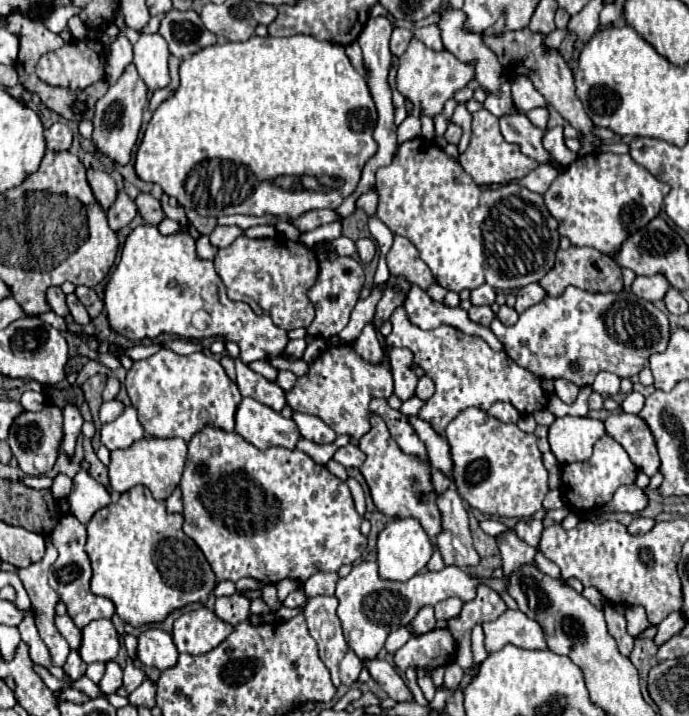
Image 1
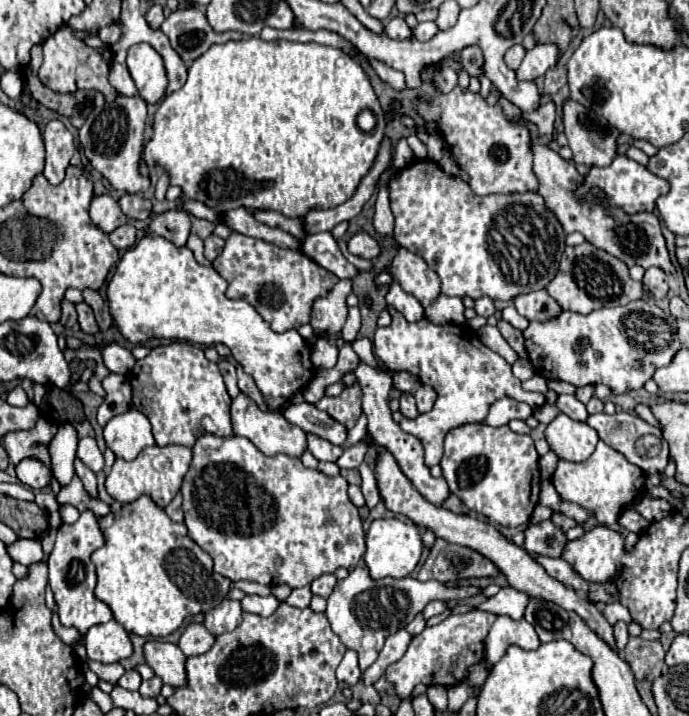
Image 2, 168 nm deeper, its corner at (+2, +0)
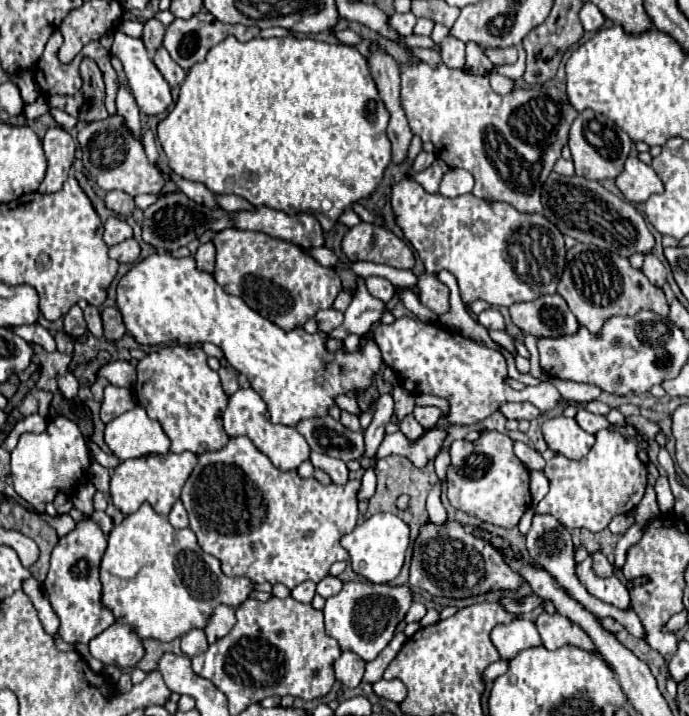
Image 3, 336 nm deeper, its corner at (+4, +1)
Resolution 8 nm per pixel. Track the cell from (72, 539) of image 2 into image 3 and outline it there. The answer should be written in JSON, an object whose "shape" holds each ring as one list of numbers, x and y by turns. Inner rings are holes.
{"shape":[[91,482,81,484,73,496,73,506,83,514,83,520,77,522,75,530,61,536,51,552,51,568,43,588,49,596,49,602,55,614,61,620,59,634,69,644,89,644,93,636,103,632,115,622,111,610,101,606,101,582,99,582,99,562,107,548,107,536,99,528,95,520,91,520,93,512,93,494,95,486]]}

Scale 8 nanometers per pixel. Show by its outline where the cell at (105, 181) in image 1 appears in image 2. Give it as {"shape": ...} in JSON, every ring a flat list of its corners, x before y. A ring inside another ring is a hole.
{"shape":[[95,195,93,197,91,219,103,233,111,233,113,229,127,223,127,217,121,213,117,201,111,195]]}

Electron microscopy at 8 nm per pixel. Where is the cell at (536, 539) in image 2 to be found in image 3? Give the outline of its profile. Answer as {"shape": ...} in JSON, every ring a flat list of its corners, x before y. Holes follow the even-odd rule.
{"shape":[[535,514,533,524,531,524,531,530,527,532,527,550,529,550,529,556,531,556,535,562,539,562,539,566,547,568,547,572,551,572,551,576,555,576,555,580,559,580,559,584,561,584,563,588,567,588,567,592,571,592,571,596,575,596,575,600,579,600,581,604,587,604,587,608,591,608,591,612,595,612,595,616,599,616,599,618,611,616,611,618,615,618,619,624,623,624,633,636,643,638,641,620,639,620,639,616,635,616,633,610,619,610,619,608,615,608,615,606,611,606,611,604,605,604,605,602,601,602,601,600,595,600,595,598,579,584,579,580,575,580,575,574,571,572,571,568,575,566,571,534,569,534,569,530,567,530,559,520,555,520,553,516]]}

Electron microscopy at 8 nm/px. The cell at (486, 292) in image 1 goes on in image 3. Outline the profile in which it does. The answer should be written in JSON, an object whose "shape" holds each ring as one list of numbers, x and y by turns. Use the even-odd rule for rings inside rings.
{"shape":[[487,308,487,310,483,310,483,312,477,316,477,320,479,320,485,328,491,328,491,330,503,330,503,328,505,328,503,316,501,316,501,312,499,312,497,308]]}

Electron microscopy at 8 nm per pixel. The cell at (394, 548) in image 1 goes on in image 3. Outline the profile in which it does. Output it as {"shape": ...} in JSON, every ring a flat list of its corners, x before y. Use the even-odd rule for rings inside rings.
{"shape":[[379,512,367,518,363,524,355,526,353,532,345,534,341,538,341,546,347,548,351,556,351,566,357,574,375,584,391,582,397,578,405,562,405,554,409,548,409,526,395,514]]}

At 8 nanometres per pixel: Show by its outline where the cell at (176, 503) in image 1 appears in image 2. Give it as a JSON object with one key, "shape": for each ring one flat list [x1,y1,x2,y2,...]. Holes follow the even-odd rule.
{"shape":[[177,495,167,507,165,507,165,513,169,515,169,519,171,521,175,521,175,523,181,523,183,521,183,509,181,509,181,495]]}

